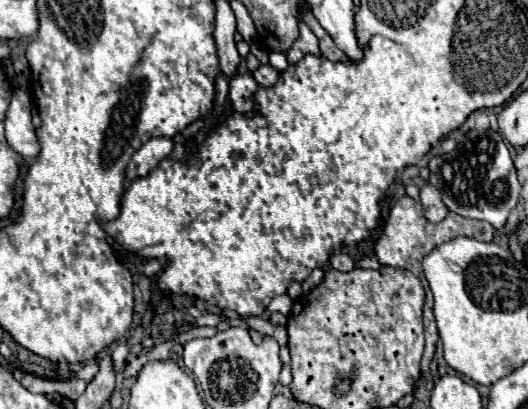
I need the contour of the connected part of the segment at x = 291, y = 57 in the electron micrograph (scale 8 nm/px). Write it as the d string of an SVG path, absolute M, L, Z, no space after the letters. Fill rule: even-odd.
M298 16L300 24L300 38L292 44L292 48L286 52L286 58L290 64L296 64L304 54L320 54L318 50L318 38L312 34L312 30L304 24L302 16Z

